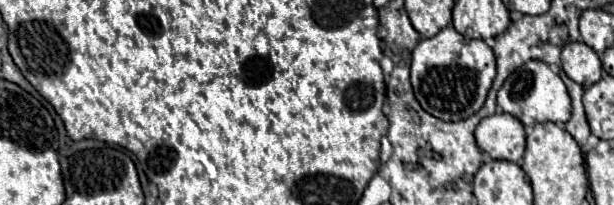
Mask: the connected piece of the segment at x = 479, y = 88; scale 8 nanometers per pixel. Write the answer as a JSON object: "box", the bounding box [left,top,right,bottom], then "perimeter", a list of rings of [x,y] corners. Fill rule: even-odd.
{"box":[411,27,495,121],"perimeter":[[[445,27],[431,39],[421,39],[419,45],[413,49],[411,57],[411,85],[415,99],[419,105],[429,113],[435,115],[441,121],[461,121],[477,113],[487,97],[487,91],[495,77],[495,57],[493,51],[485,45],[485,41],[479,39],[465,39],[461,37],[453,27]]]}

